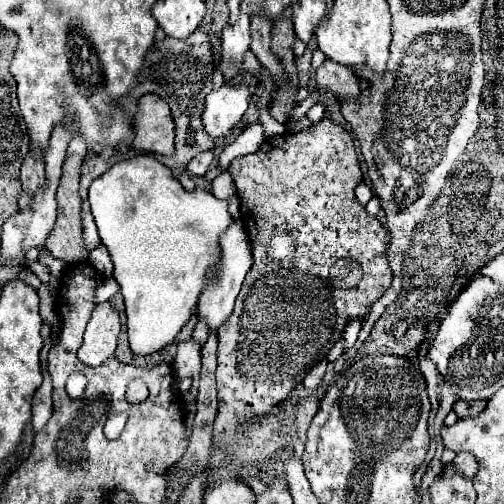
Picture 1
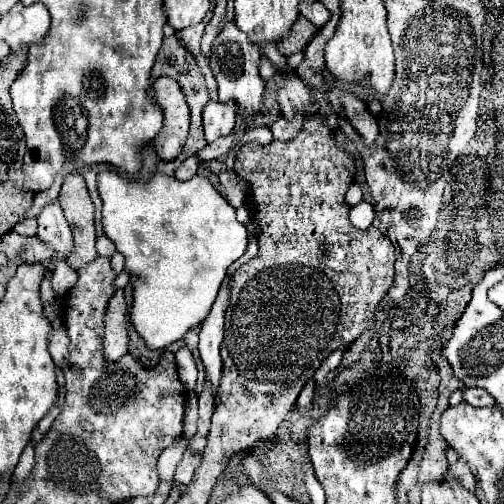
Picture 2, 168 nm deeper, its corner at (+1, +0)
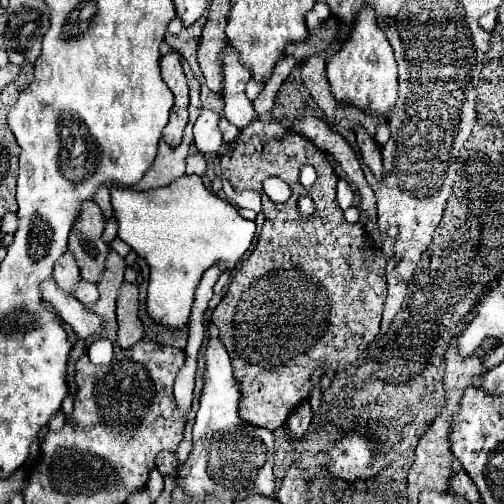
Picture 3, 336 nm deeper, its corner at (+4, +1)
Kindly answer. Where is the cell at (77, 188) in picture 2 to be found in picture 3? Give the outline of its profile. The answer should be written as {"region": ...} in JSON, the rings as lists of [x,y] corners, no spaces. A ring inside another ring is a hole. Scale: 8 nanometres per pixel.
{"region":[[[89,199],[81,205],[79,217],[69,233],[69,249],[81,269],[81,277],[91,283],[97,283],[99,275],[103,273],[109,251],[101,239],[103,227],[105,219],[101,215],[101,209],[95,201]]]}

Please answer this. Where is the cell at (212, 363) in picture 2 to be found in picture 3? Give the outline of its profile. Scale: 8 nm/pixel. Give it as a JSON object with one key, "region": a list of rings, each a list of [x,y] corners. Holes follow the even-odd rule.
{"region":[[[209,339],[205,347],[205,373],[203,393],[193,427],[193,451],[185,465],[179,469],[183,491],[199,499],[237,501],[239,497],[257,491],[261,495],[275,493],[273,477],[273,433],[267,429],[251,427],[239,419],[239,383],[233,379],[231,359],[219,339]]]}

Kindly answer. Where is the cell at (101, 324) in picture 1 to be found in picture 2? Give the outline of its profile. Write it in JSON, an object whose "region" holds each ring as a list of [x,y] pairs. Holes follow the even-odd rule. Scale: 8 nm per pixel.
{"region":[[[116,290],[112,296],[106,316],[106,336],[104,336],[104,358],[114,362],[128,352],[128,318],[126,318],[126,298],[124,290]]]}

